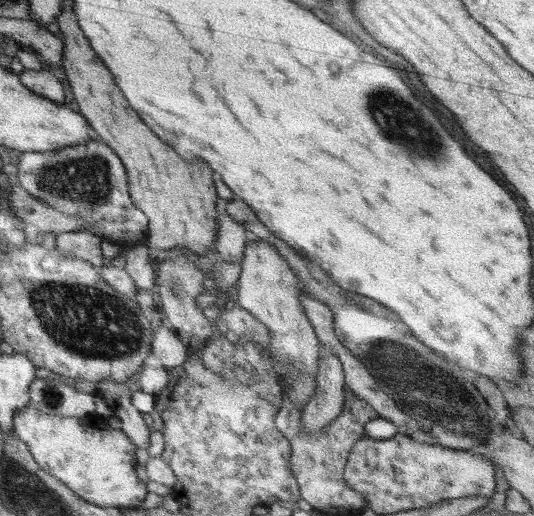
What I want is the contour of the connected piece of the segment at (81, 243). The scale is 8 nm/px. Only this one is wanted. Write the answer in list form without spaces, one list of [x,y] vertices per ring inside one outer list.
[[[87,229],[56,234],[56,249],[63,255],[85,259],[98,270],[103,267],[101,242],[101,234]]]

